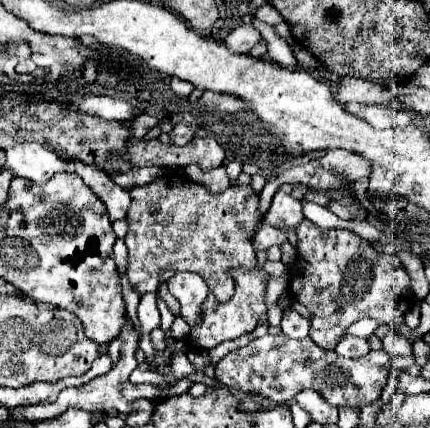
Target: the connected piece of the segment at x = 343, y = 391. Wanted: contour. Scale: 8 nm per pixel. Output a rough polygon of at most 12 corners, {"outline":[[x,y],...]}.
{"outline":[[266,334],[216,378],[276,404],[304,388],[332,406],[380,398],[386,350],[350,360],[312,338]]}

